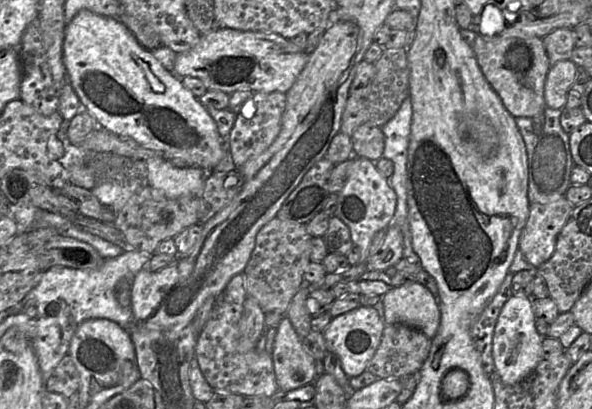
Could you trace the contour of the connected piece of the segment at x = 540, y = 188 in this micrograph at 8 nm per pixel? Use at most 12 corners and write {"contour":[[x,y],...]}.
{"contour":[[546,107],[541,134],[517,117],[528,163],[528,200],[565,196],[575,166],[562,110]]}

